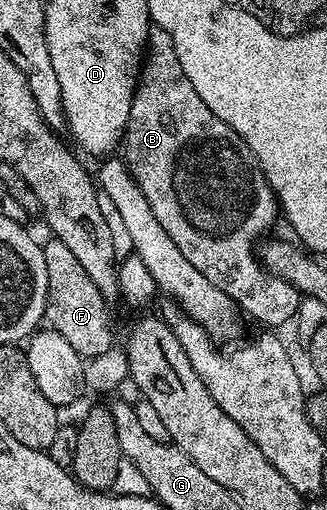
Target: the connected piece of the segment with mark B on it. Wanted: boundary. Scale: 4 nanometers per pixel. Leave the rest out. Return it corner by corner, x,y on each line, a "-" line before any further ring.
157,26
151,27
146,39
125,148
132,178
144,190
148,206
180,254
262,326
274,330
277,324
290,324
298,315
300,293
284,278
259,267
255,249
250,249
250,244
257,245
273,229
280,205
245,142
204,106
176,58
168,30

